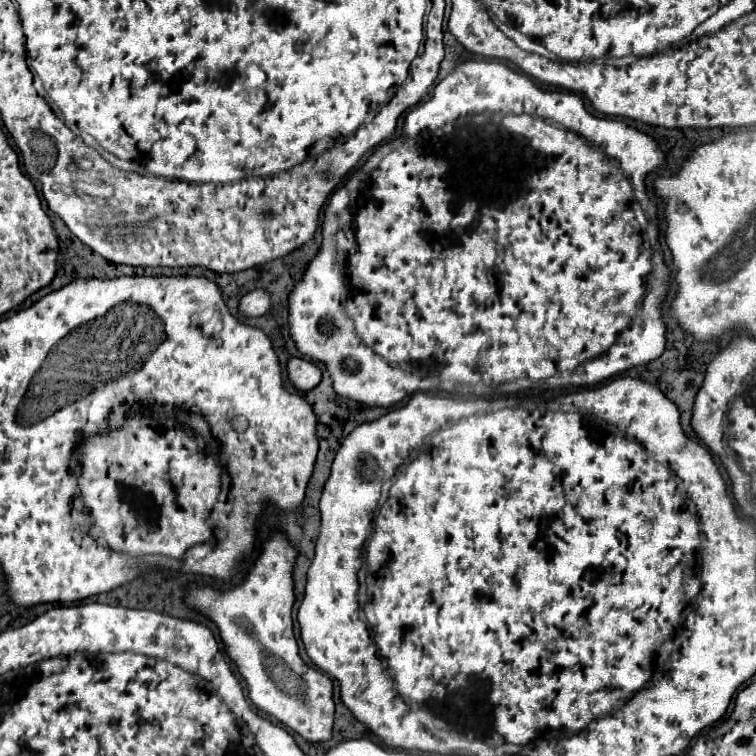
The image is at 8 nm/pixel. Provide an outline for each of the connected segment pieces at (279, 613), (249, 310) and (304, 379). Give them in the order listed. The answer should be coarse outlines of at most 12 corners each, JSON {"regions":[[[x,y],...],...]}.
{"regions":[[[273,534],[231,590],[191,584],[251,702],[309,742],[333,682],[293,636],[297,550]],[[253,290],[243,296],[239,310],[249,318],[271,310],[271,294]],[[291,358],[289,380],[297,390],[321,382],[319,366],[309,358]]]}

